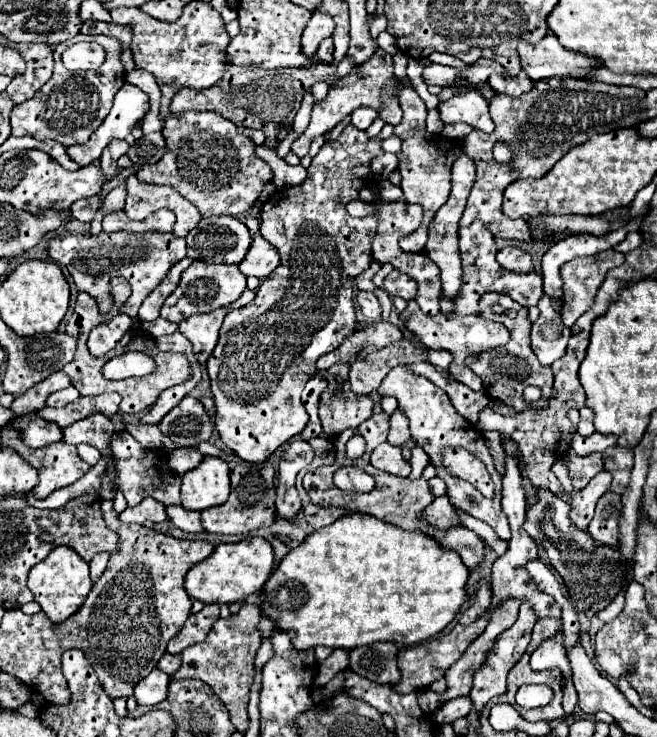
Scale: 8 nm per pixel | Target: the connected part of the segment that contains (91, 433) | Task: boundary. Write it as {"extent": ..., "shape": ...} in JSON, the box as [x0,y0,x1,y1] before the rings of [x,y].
{"extent":[63,416,115,450],"shape":[[[89,416],[85,420],[77,420],[71,426],[63,428],[63,442],[79,446],[79,444],[91,444],[99,450],[103,450],[109,440],[111,434],[115,432],[115,424],[113,420],[109,420],[107,416]]]}

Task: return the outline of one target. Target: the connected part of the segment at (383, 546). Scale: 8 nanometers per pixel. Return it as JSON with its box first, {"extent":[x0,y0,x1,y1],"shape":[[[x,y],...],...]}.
{"extent":[259,512,469,650],"shape":[[[349,512],[341,518],[337,518],[331,526],[325,526],[317,532],[313,532],[311,536],[305,538],[305,542],[301,542],[295,550],[291,550],[291,554],[287,554],[281,564],[275,568],[275,572],[271,574],[271,578],[267,580],[267,584],[263,586],[263,590],[259,592],[261,598],[261,614],[267,616],[271,622],[277,624],[279,630],[293,630],[295,638],[291,640],[293,646],[297,650],[309,650],[315,646],[329,646],[329,648],[343,648],[343,650],[353,650],[357,646],[367,646],[373,642],[399,642],[403,646],[413,646],[421,640],[433,638],[435,634],[439,634],[451,620],[453,616],[459,612],[463,600],[465,600],[465,584],[467,584],[467,576],[469,576],[469,568],[461,562],[459,554],[453,550],[443,550],[431,536],[421,534],[421,532],[407,532],[407,530],[399,530],[397,526],[385,524],[381,520],[377,520],[375,516],[369,514],[359,514],[359,512]]]}

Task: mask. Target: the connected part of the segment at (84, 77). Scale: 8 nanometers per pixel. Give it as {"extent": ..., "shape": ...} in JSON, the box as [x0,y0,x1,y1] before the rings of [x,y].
{"extent":[11,36,125,146],"shape":[[[95,36],[91,38],[97,44],[103,44],[107,58],[97,70],[85,70],[85,72],[69,72],[63,62],[61,54],[65,48],[71,46],[71,40],[61,42],[53,50],[55,58],[55,70],[51,80],[27,102],[19,104],[11,112],[11,128],[13,136],[33,136],[39,140],[57,140],[63,146],[71,144],[83,144],[89,140],[89,136],[95,132],[97,126],[105,120],[105,116],[111,110],[111,102],[119,86],[125,82],[125,70],[119,62],[121,56],[121,44],[115,38],[107,36]]]}

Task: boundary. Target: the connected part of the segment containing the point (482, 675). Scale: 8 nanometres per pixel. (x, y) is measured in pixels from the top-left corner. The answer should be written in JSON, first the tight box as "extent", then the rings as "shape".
{"extent":[469,604,537,714],"shape":[[[521,604],[517,622],[497,638],[495,646],[489,650],[489,658],[487,658],[485,666],[481,666],[479,672],[475,672],[475,680],[473,680],[473,688],[471,688],[469,698],[473,700],[473,708],[475,708],[477,714],[481,714],[483,706],[485,706],[491,698],[495,698],[497,694],[503,694],[503,692],[505,692],[505,688],[507,688],[505,676],[507,676],[507,672],[519,662],[519,658],[523,656],[523,652],[525,652],[525,648],[527,648],[527,644],[529,644],[529,640],[531,640],[531,630],[533,630],[535,622],[537,622],[537,618],[535,618],[531,606]]]}

